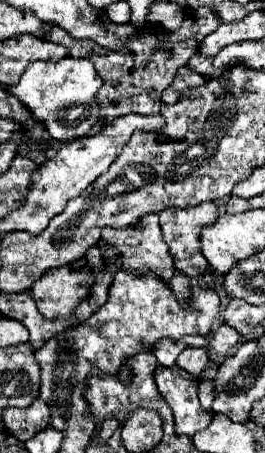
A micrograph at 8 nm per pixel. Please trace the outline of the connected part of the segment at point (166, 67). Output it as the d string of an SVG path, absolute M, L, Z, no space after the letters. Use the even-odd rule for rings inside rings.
M145 28L141 36L135 36L127 48L119 52L107 52L99 44L91 40L73 40L69 46L71 56L77 58L89 58L103 78L103 86L99 90L99 106L101 106L101 122L109 124L117 116L123 116L127 112L139 112L139 114L155 114L161 108L161 92L171 84L175 72L187 64L187 60L197 52L195 40L183 42L167 42L163 28ZM155 42L163 42L161 48L155 46Z

